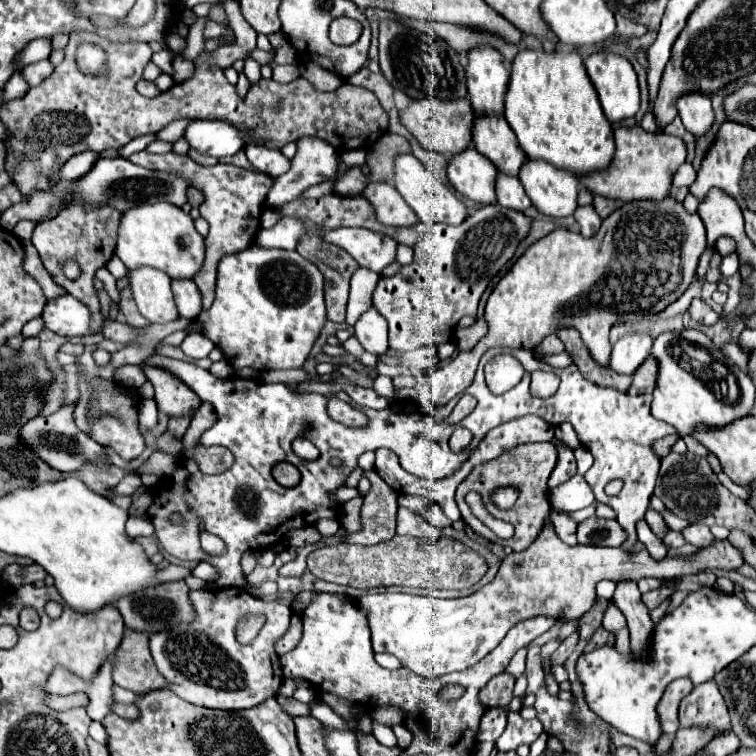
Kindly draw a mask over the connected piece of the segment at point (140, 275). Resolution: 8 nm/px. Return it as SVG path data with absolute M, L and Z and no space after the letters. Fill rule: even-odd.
M140 266L136 270L128 270L128 282L138 310L148 322L170 322L178 318L168 274Z

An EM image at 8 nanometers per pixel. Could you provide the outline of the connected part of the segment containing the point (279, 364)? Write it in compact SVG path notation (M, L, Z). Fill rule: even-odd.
M250 246L244 252L236 252L220 260L214 304L210 310L198 314L196 322L200 324L200 332L224 352L224 358L234 372L240 368L254 368L258 372L302 368L326 322L324 276L316 264L296 252Z

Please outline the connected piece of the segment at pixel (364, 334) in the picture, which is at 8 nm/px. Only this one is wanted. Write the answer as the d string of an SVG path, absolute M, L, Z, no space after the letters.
M370 306L360 320L354 326L354 336L360 340L360 344L376 354L384 356L388 350L388 336L386 336L386 320L380 312L376 312L374 306Z

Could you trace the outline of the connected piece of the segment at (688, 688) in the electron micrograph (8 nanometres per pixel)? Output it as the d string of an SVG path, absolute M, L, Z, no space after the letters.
M688 678L674 680L666 688L660 704L656 706L656 712L658 712L660 726L662 726L664 734L674 734L678 730L678 706L680 706L682 698L692 692L692 688L694 688L694 684Z

